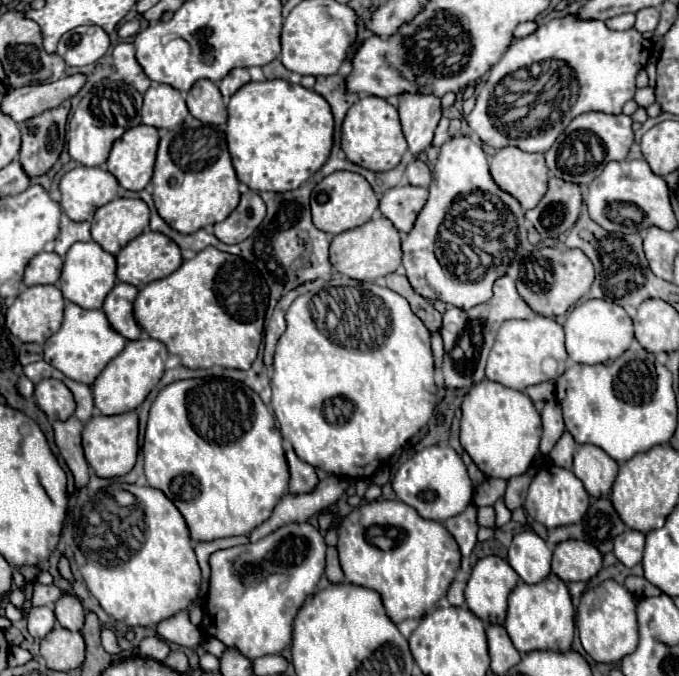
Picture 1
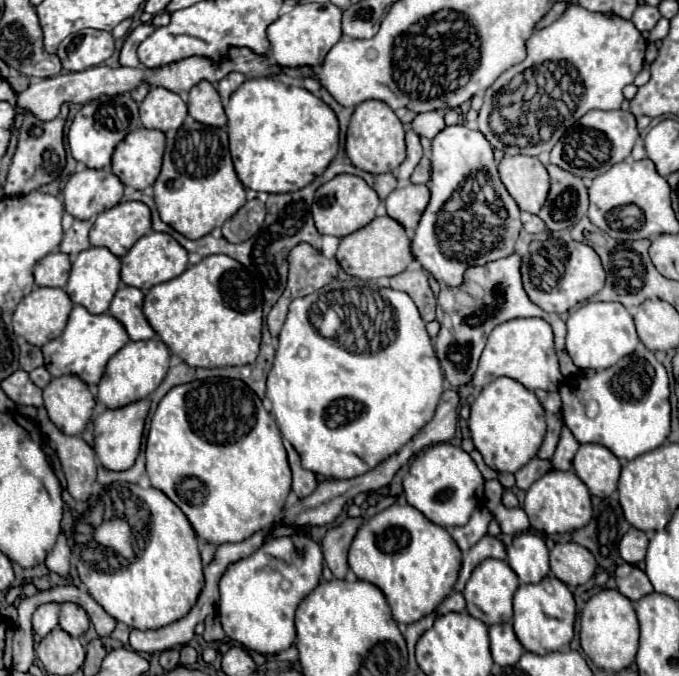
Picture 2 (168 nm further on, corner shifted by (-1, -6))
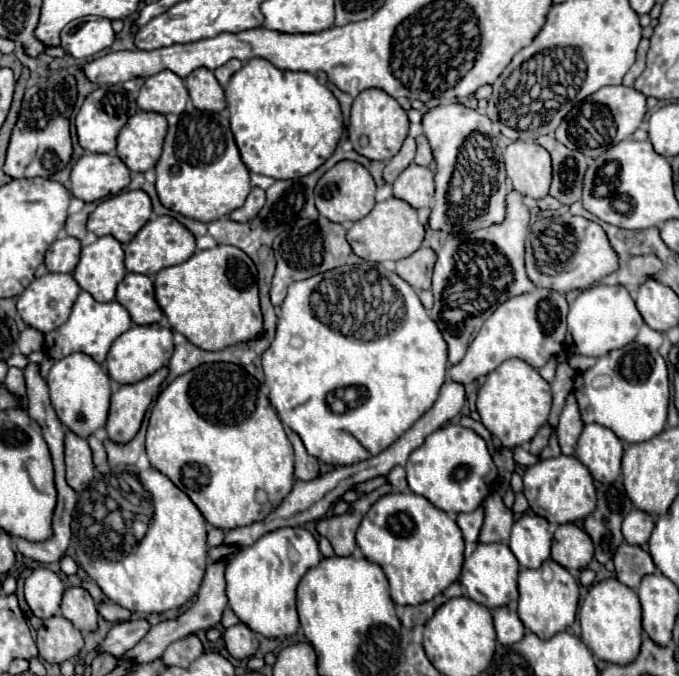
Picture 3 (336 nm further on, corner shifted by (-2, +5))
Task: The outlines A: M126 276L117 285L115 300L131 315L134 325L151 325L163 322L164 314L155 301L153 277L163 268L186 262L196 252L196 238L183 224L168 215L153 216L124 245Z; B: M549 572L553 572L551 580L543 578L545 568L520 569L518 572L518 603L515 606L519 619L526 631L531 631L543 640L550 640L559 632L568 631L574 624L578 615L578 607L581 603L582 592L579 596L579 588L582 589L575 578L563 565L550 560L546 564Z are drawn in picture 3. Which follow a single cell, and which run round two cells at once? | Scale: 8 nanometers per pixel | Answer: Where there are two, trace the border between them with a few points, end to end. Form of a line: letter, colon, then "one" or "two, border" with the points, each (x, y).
A: two, border (127, 272), (143, 273), (152, 278)
B: one

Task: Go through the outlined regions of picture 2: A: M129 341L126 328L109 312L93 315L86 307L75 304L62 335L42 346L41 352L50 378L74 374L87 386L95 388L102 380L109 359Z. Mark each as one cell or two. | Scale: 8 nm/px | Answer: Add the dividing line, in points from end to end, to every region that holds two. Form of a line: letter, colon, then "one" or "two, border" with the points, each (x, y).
A: one

